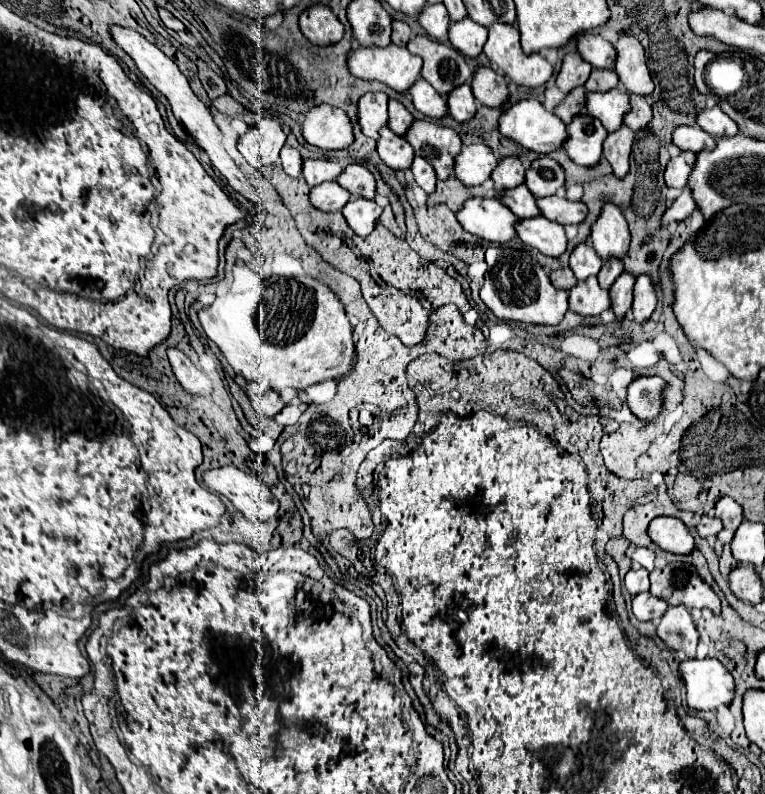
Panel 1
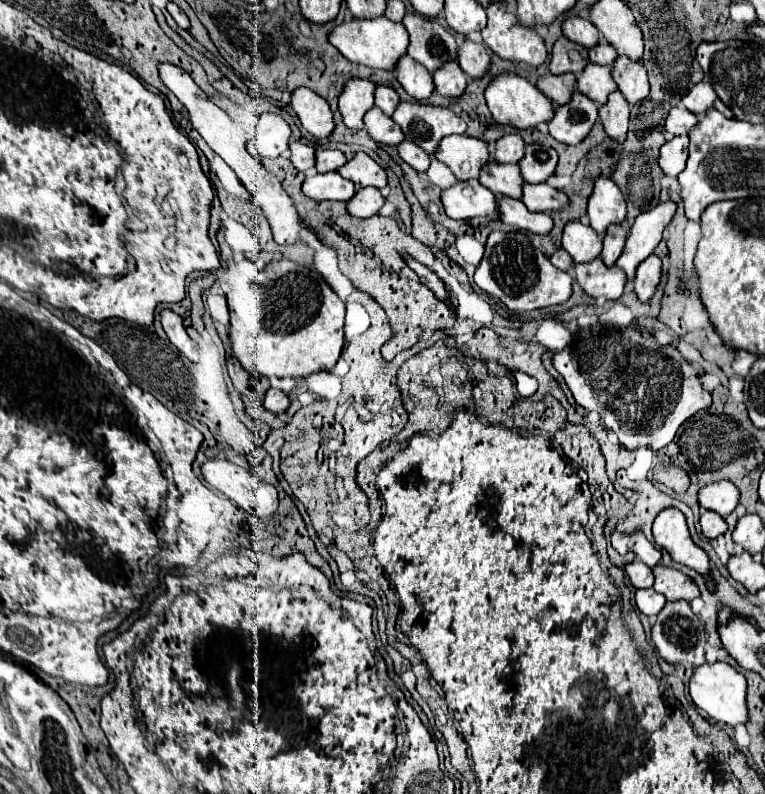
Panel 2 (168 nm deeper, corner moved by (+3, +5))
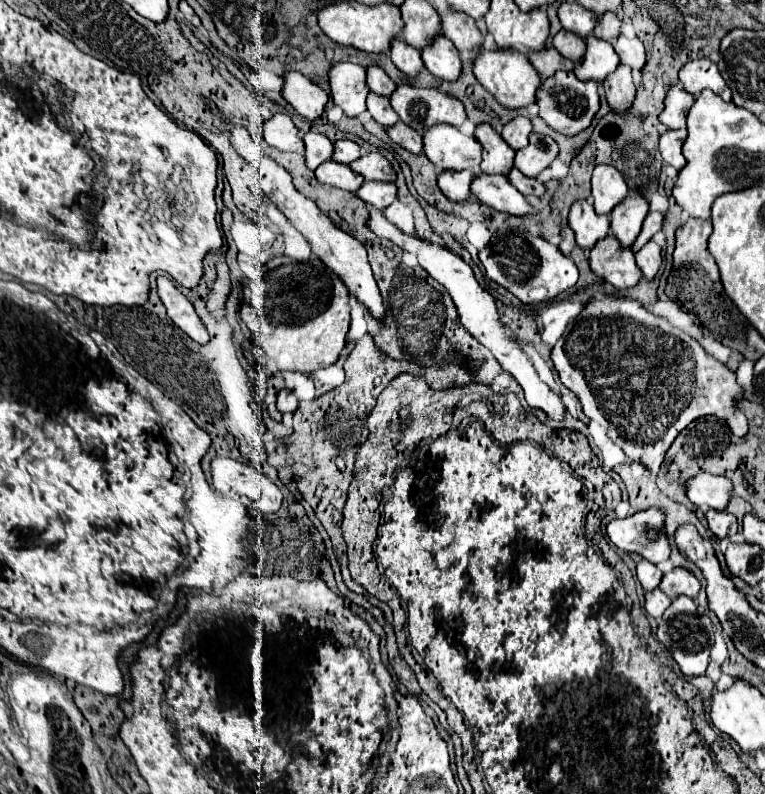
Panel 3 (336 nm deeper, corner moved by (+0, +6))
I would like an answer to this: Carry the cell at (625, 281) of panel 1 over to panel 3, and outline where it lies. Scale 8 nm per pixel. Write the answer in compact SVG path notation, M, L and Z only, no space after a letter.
M649 212L647 214L647 218L645 218L645 222L643 222L643 228L641 228L641 234L637 236L637 240L635 240L635 244L631 246L633 248L633 252L639 252L659 230L661 230L661 226L663 226L663 212Z

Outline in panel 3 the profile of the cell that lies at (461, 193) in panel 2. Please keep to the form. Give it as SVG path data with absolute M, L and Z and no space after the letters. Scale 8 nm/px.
M443 170L437 174L437 186L453 202L465 202L471 198L471 190L469 190L471 180L473 180L471 170L459 170L459 172Z

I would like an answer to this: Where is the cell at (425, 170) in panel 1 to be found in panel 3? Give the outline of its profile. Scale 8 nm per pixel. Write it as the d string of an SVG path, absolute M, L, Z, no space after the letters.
M397 122L397 126L387 126L385 132L389 134L389 138L393 142L397 142L399 146L407 148L413 154L419 154L423 150L423 140L421 134L417 130L411 130L411 126L407 126L405 122Z

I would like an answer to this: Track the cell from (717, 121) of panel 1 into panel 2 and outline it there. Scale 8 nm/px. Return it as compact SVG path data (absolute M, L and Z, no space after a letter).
M698 83L684 99L682 103L686 105L688 111L692 111L698 119L700 115L704 115L704 111L708 111L708 107L716 107L724 117L734 117L732 111L718 99L718 95L714 93L710 83Z

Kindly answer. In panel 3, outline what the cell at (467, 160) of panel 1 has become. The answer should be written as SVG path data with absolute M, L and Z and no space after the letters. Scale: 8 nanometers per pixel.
M431 126L423 132L423 152L441 170L479 170L481 164L481 144L473 136L461 134L455 126Z

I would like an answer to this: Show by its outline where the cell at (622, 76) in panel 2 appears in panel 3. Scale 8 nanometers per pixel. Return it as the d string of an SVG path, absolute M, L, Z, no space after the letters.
M619 34L619 38L613 42L613 48L619 54L621 62L631 66L633 72L639 72L645 66L645 48L643 48L643 42L637 36L627 38L627 36Z

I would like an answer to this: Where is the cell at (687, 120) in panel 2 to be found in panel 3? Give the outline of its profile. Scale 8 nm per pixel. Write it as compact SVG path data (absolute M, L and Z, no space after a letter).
M677 84L671 86L667 90L667 96L665 96L665 108L659 116L661 124L665 124L671 130L685 128L685 118L687 118L687 112L691 110L691 106L693 106L693 96L687 94Z

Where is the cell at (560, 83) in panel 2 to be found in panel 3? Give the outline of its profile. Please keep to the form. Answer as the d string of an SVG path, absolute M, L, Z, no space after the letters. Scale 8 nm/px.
M545 46L543 50L529 52L529 62L539 72L541 78L549 78L557 70L573 70L573 66L575 66L571 60L563 58L553 46Z

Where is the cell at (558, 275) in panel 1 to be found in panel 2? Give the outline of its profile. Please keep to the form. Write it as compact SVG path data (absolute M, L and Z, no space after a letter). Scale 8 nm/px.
M558 249L554 255L552 255L552 265L556 267L556 269L560 269L560 271L568 271L570 269L570 265L572 265L572 259L568 257L568 253L564 251L564 249Z

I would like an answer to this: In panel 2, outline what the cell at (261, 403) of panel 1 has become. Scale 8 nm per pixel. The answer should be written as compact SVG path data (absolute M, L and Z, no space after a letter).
M268 389L266 391L266 399L264 399L264 407L270 411L270 413L282 413L286 411L290 405L290 399L286 397L284 391L278 391L278 389Z

